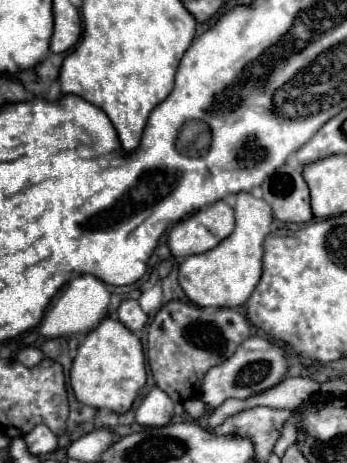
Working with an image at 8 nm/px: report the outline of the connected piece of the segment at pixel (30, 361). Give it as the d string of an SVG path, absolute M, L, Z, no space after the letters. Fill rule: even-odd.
M26 347L26 349L22 349L22 351L16 355L16 359L18 359L22 365L26 365L26 367L36 367L36 365L42 361L42 353L40 353L40 349Z

